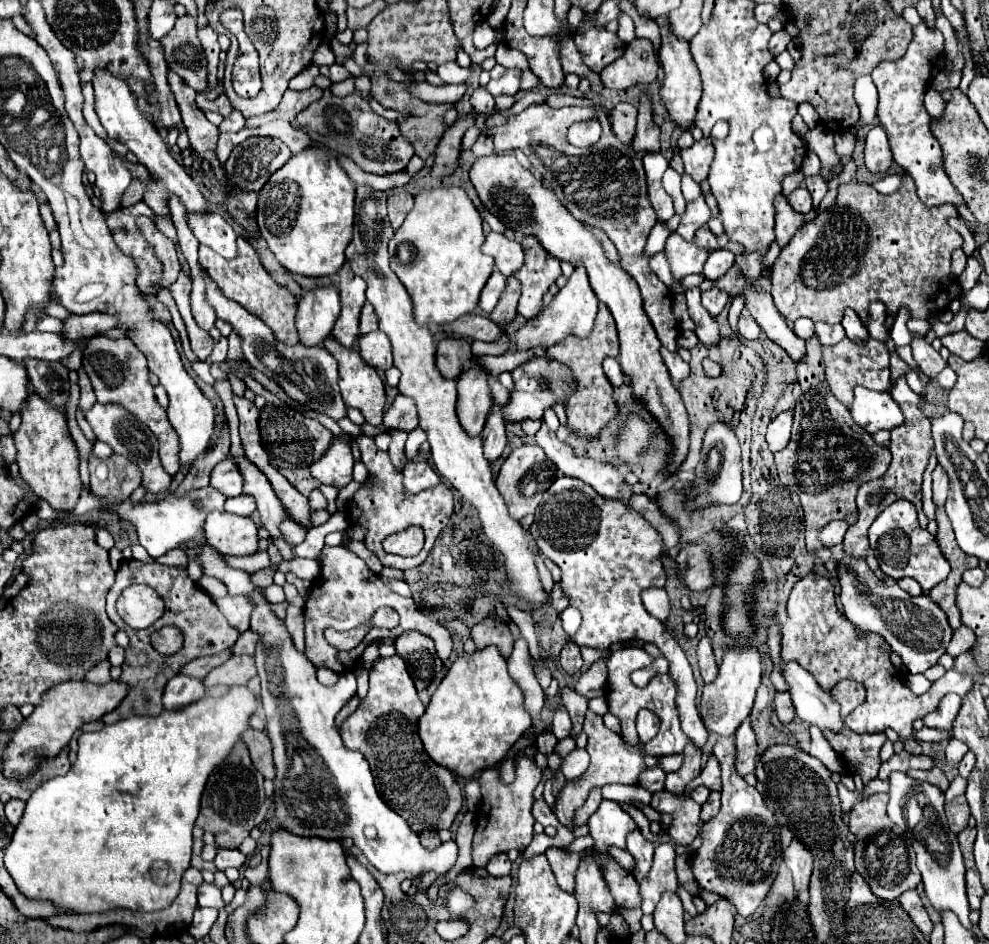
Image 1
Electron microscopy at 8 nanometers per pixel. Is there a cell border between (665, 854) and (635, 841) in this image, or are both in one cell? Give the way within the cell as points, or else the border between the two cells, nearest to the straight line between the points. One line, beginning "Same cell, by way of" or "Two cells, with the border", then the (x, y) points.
Two cells, with the border (639, 885), (641, 885), (641, 882), (647, 877), (647, 874), (649, 874), (651, 868), (653, 867), (654, 851), (656, 845)

